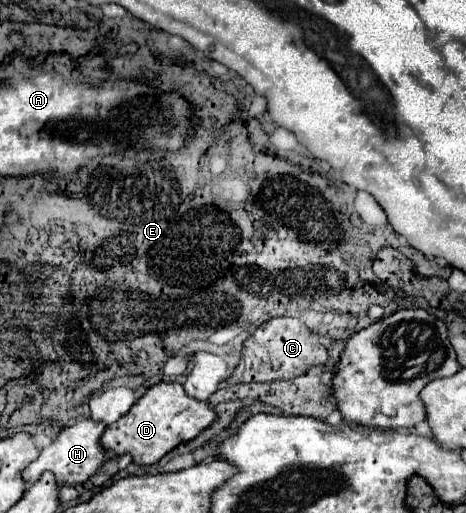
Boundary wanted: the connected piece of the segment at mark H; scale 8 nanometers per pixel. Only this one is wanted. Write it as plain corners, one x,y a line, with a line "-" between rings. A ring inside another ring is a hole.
80,420
72,426
62,428
58,438
48,448
44,448
40,452
40,456
24,470
24,482
32,484
42,476
42,472
52,472
56,476
58,488
84,484
92,474
96,474
96,470
106,460
106,452
100,446
100,436
104,430
106,430
106,426
102,422
94,422
94,420

